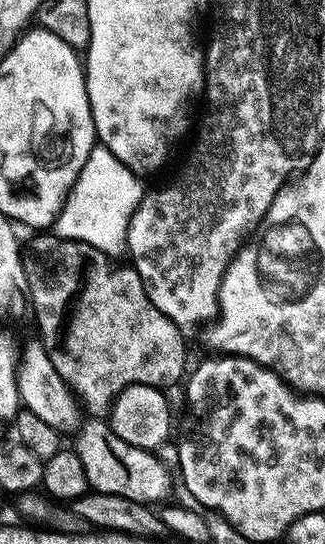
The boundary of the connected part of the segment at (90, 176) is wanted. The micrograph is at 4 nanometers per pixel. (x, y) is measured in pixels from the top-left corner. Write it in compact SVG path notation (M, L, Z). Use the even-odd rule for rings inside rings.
M97 146L89 154L79 177L76 178L71 191L67 193L63 208L60 209L59 216L53 225L54 231L62 240L80 240L101 250L106 256L119 258L120 255L122 257L127 251L127 231L131 216L137 210L139 203L143 201L145 188L144 185L139 185L139 180L140 177L130 172L109 149Z

